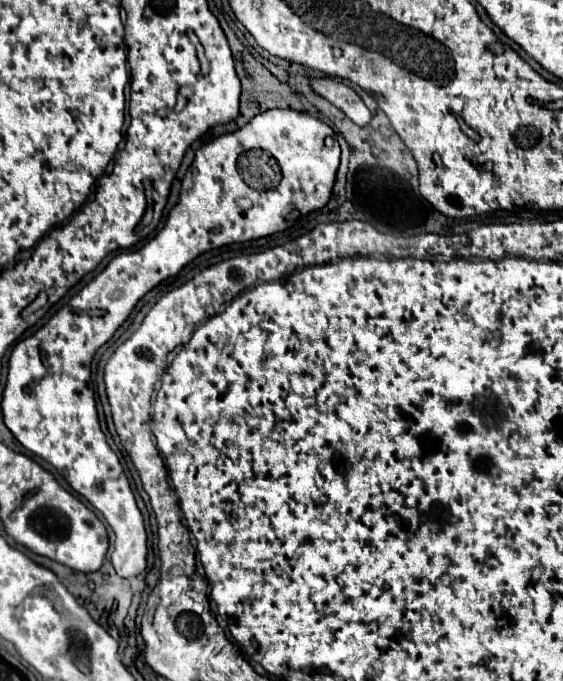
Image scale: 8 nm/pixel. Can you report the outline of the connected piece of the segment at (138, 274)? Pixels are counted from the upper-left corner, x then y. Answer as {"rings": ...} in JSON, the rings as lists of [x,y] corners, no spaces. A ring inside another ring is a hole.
{"rings":[[[272,109],[272,111],[260,113],[242,129],[212,139],[204,144],[202,149],[196,151],[194,163],[190,165],[182,181],[180,201],[170,211],[164,229],[158,231],[158,235],[150,239],[144,247],[130,253],[116,255],[110,261],[110,265],[100,275],[96,275],[80,293],[76,293],[68,301],[68,305],[54,314],[38,330],[38,333],[20,341],[12,349],[12,355],[8,361],[8,379],[2,393],[4,425],[28,451],[40,455],[42,459],[52,463],[58,471],[66,471],[66,481],[70,483],[70,487],[78,495],[82,495],[86,501],[90,501],[90,505],[104,515],[106,523],[114,529],[114,535],[116,535],[114,553],[110,561],[120,577],[132,579],[146,569],[146,555],[148,555],[146,529],[144,529],[144,517],[136,505],[136,499],[132,495],[124,469],[116,453],[106,443],[106,435],[100,429],[96,403],[94,403],[94,391],[90,387],[92,357],[114,335],[114,331],[128,319],[138,299],[142,299],[148,291],[152,291],[164,279],[174,277],[186,263],[196,259],[200,253],[206,253],[210,249],[224,247],[230,243],[244,243],[244,241],[260,239],[260,237],[268,237],[278,231],[285,231],[300,217],[322,209],[330,199],[338,163],[340,163],[340,145],[334,139],[334,131],[320,119],[314,119],[308,113],[298,113],[292,109]],[[246,149],[266,149],[268,153],[274,153],[274,159],[278,161],[278,165],[282,165],[282,185],[278,185],[274,193],[254,193],[254,189],[246,189],[246,183],[242,177],[238,177],[238,169],[236,169],[238,153],[244,153]],[[240,199],[248,199],[252,207],[240,207]]]}

